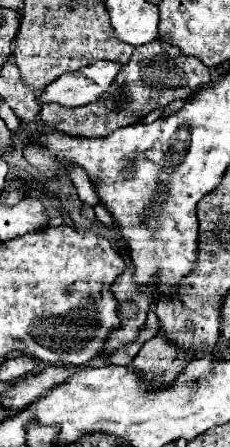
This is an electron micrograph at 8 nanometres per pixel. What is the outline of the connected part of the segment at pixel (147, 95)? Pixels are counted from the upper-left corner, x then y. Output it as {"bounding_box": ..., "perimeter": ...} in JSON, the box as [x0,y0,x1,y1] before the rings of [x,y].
{"bounding_box":[40,39,212,137],"perimeter":[[[154,39],[146,45],[134,49],[130,61],[122,65],[120,73],[116,75],[114,83],[110,85],[108,93],[94,103],[84,107],[68,109],[58,105],[42,105],[40,121],[56,131],[74,137],[104,137],[110,135],[118,127],[134,125],[142,121],[154,109],[164,109],[168,103],[176,99],[188,99],[200,87],[206,87],[212,81],[208,67],[190,55],[184,55],[178,47]]]}

